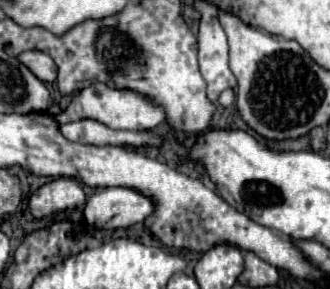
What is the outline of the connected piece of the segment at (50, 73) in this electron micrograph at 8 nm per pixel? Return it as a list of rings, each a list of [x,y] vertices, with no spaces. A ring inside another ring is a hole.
[[[24,51],[18,55],[20,63],[24,63],[40,81],[54,83],[56,81],[56,63],[42,51]]]

